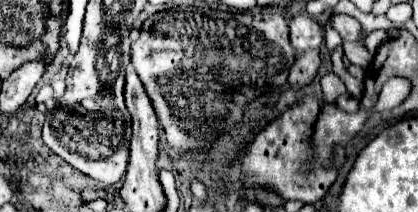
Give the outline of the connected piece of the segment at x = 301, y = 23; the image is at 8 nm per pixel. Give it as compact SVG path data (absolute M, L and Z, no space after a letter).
M294 16L290 20L290 44L296 50L318 48L322 42L324 42L324 32L310 16Z

